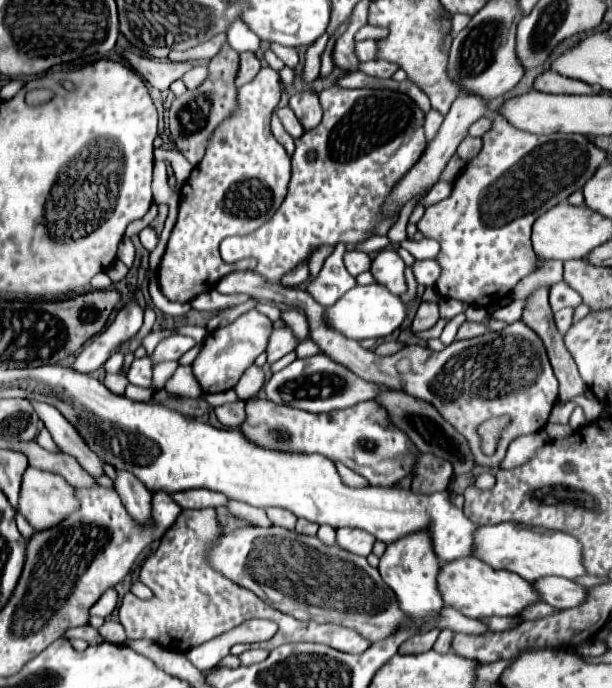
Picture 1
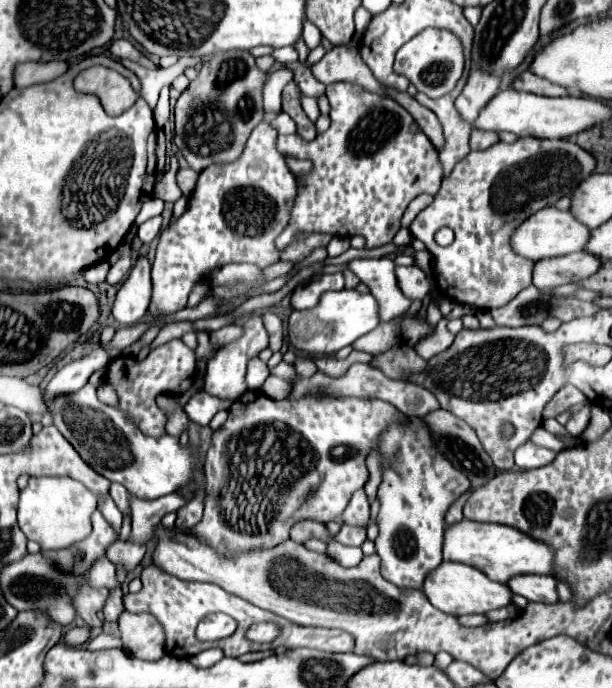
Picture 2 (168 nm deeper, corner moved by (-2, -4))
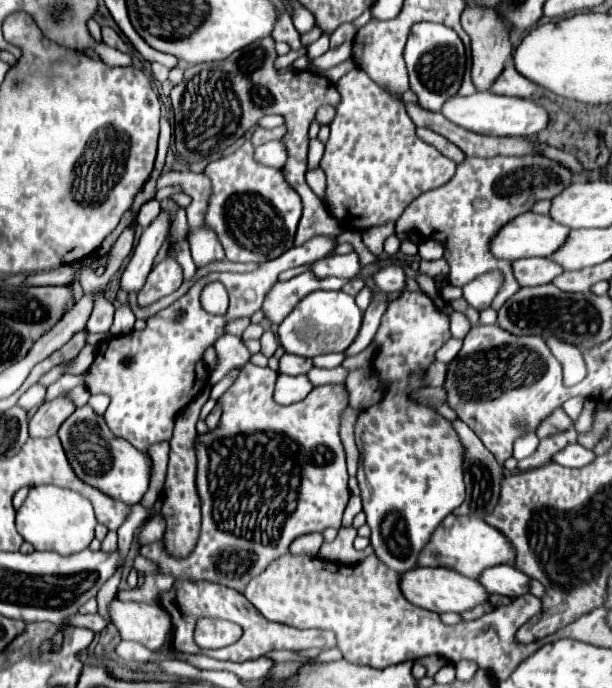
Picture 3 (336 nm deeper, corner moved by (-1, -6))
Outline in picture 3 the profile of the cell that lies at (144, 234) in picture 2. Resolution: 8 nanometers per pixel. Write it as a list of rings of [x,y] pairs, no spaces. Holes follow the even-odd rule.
[[[153,199],[153,201],[149,201],[149,203],[145,203],[143,207],[141,207],[141,211],[139,211],[139,215],[137,215],[137,223],[145,229],[145,227],[149,227],[153,221],[155,221],[155,217],[159,215],[159,203]]]

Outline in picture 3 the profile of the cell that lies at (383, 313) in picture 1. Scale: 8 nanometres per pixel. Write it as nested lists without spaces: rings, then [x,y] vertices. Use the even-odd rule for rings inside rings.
[[[315,291],[285,317],[279,325],[279,341],[287,353],[301,357],[317,357],[335,351],[347,351],[355,341],[363,323],[363,311],[357,307],[355,297],[343,291]]]

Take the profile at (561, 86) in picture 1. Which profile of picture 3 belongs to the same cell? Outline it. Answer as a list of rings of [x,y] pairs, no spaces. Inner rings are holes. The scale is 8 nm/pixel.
[[[507,63],[505,71],[493,83],[491,91],[499,93],[499,95],[513,95],[513,97],[527,97],[529,99],[535,93],[539,93],[541,87],[535,85],[533,81],[529,81],[527,77],[523,77],[511,63]]]

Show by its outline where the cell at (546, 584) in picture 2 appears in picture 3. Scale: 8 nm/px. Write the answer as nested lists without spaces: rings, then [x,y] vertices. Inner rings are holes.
[[[497,565],[497,567],[491,567],[491,569],[483,571],[479,581],[483,583],[483,587],[489,593],[507,595],[507,597],[519,597],[519,595],[529,593],[531,577],[527,577],[515,565]]]

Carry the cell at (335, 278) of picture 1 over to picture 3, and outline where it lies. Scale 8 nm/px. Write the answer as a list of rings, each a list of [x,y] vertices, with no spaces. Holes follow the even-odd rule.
[[[305,271],[305,273],[293,277],[291,281],[285,281],[285,283],[277,281],[273,285],[273,289],[269,291],[269,295],[265,297],[265,303],[263,303],[265,317],[269,321],[273,321],[275,325],[279,325],[297,307],[297,303],[303,297],[307,297],[309,293],[319,291],[319,289],[339,291],[343,285],[345,285],[343,279],[337,279],[337,277],[319,279],[311,271]]]

